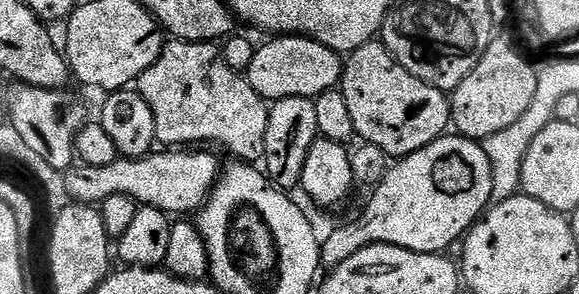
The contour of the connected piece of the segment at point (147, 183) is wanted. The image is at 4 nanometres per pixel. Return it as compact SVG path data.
M159 149L147 155L144 159L125 159L120 157L113 165L104 167L80 166L72 170L66 176L65 184L68 187L70 198L77 203L90 203L101 205L109 197L114 195L128 195L136 204L156 207L166 211L172 217L187 217L192 213L203 210L203 204L207 202L212 191L215 190L217 180L221 175L221 166L207 151L195 151L191 149Z

